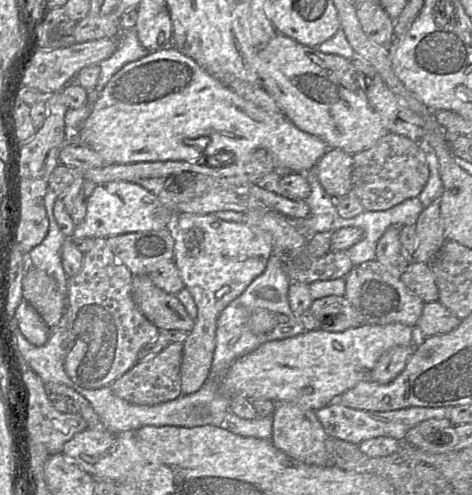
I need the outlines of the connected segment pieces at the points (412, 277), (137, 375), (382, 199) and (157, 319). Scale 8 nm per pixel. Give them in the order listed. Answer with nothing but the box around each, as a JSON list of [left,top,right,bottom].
[[400,261,439,303],[110,343,183,406],[351,133,429,211],[132,275,195,333]]

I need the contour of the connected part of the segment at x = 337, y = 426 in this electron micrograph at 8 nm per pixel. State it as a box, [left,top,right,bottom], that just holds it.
[315,401,452,445]

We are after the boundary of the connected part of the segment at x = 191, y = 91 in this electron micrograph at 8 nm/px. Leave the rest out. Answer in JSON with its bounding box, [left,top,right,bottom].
[77,46,331,174]

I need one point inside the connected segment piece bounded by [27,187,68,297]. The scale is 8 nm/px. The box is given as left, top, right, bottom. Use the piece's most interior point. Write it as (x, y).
(46, 256)

